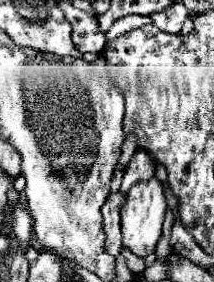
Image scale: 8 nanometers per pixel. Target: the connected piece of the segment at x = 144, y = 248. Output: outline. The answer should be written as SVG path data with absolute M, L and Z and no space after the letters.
M156 178L146 182L138 182L130 188L126 196L126 204L122 206L122 238L124 246L130 248L136 256L146 258L154 252L154 246L162 234L162 222L166 214L166 198L162 192L162 184Z

